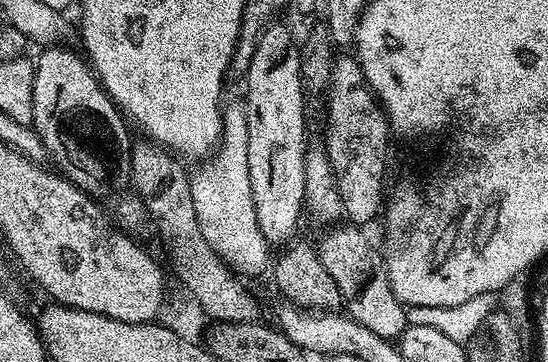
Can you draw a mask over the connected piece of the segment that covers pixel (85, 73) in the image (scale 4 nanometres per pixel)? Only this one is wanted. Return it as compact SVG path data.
M46 46L36 56L34 65L34 85L30 95L30 106L34 115L33 131L38 131L40 142L60 142L60 134L66 132L84 140L86 132L86 114L108 114L114 105L93 67L81 55L77 56L66 46Z

